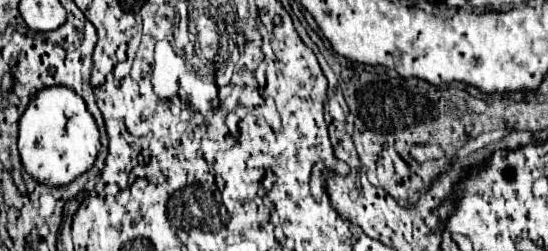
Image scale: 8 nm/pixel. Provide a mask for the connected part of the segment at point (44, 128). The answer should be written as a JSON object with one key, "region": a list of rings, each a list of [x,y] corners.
{"region":[[[47,86],[35,92],[19,120],[19,154],[23,168],[37,182],[69,184],[89,170],[99,152],[99,130],[85,100],[67,86]]]}

